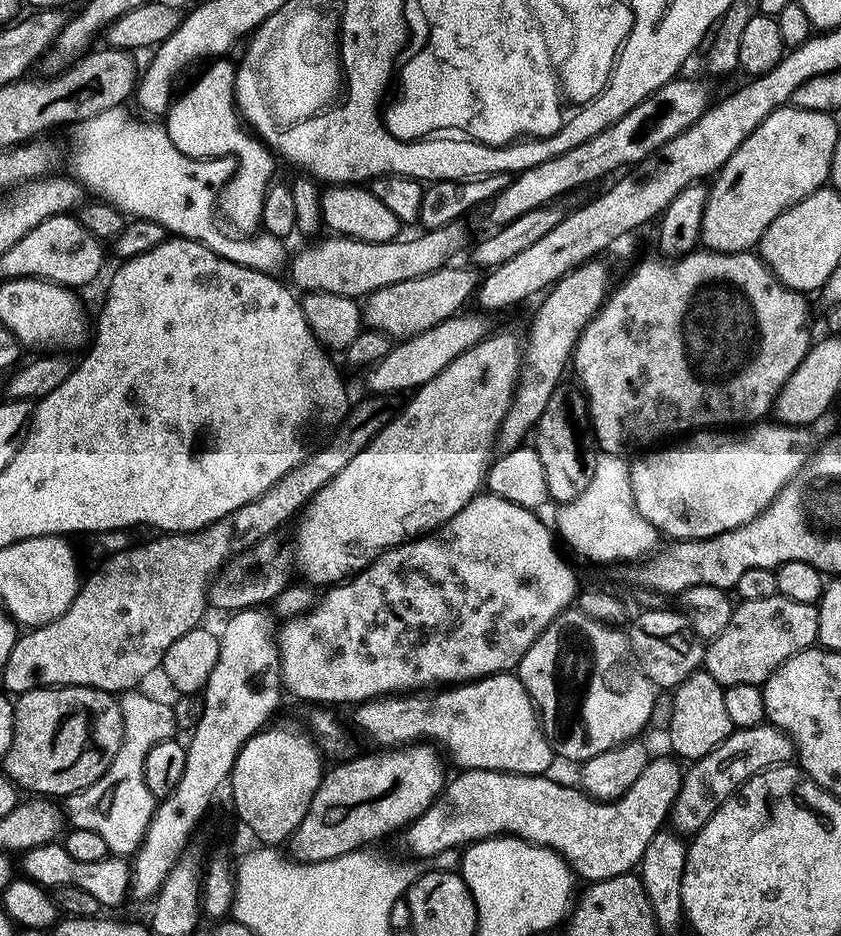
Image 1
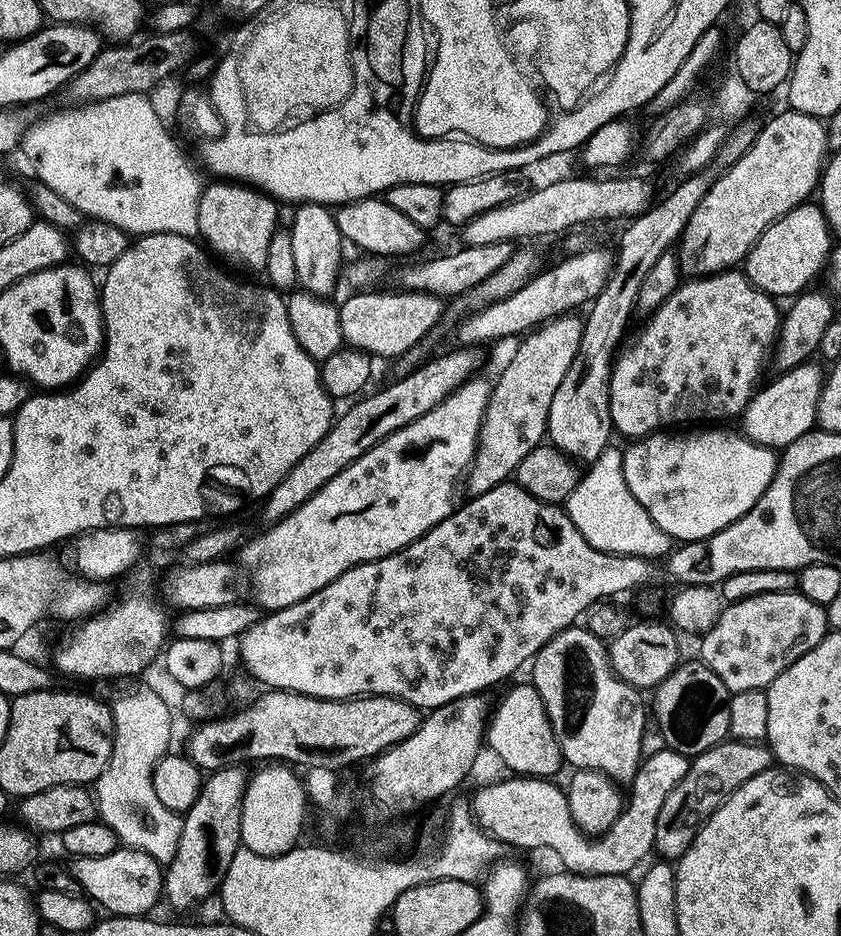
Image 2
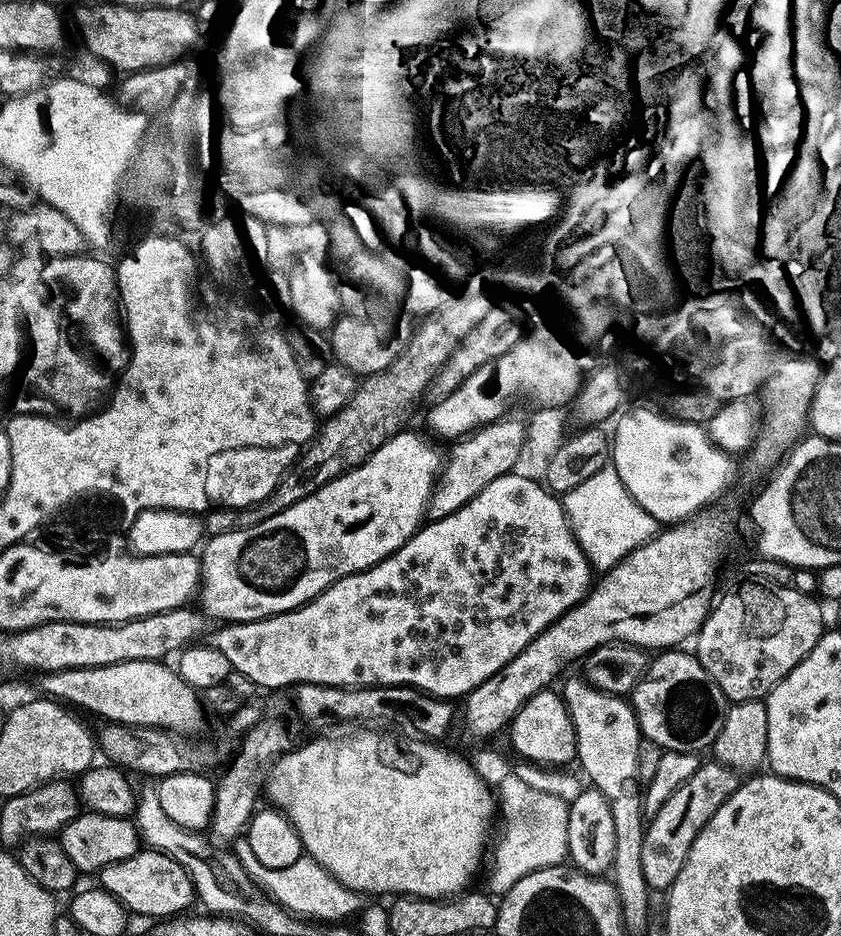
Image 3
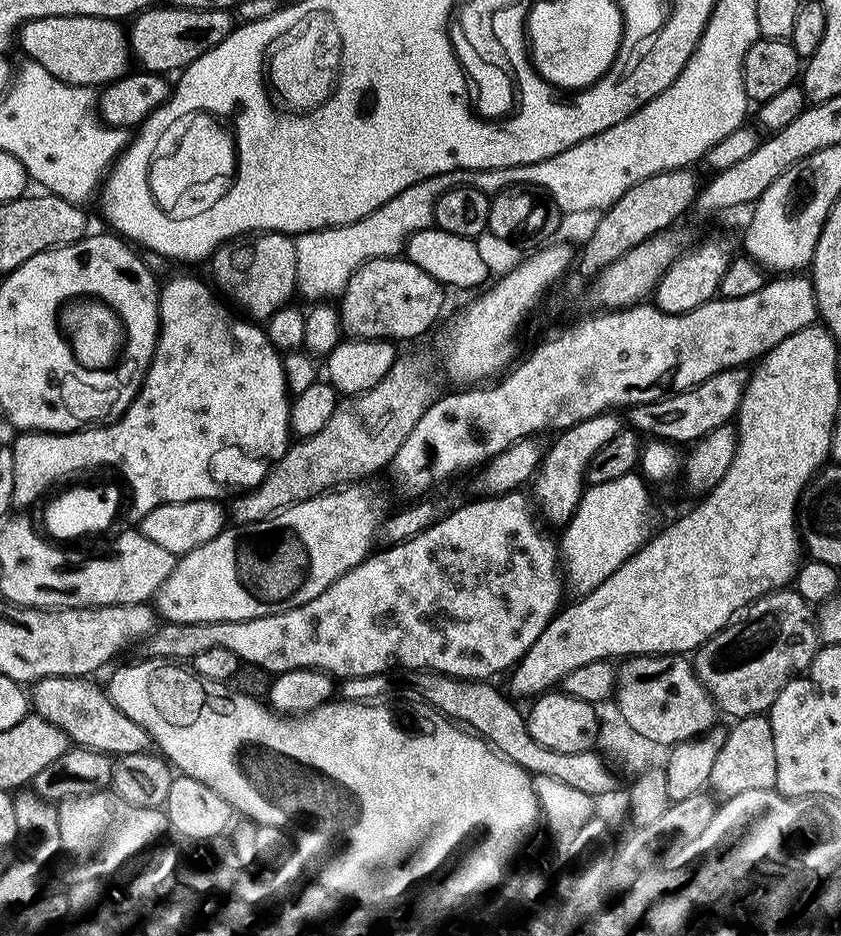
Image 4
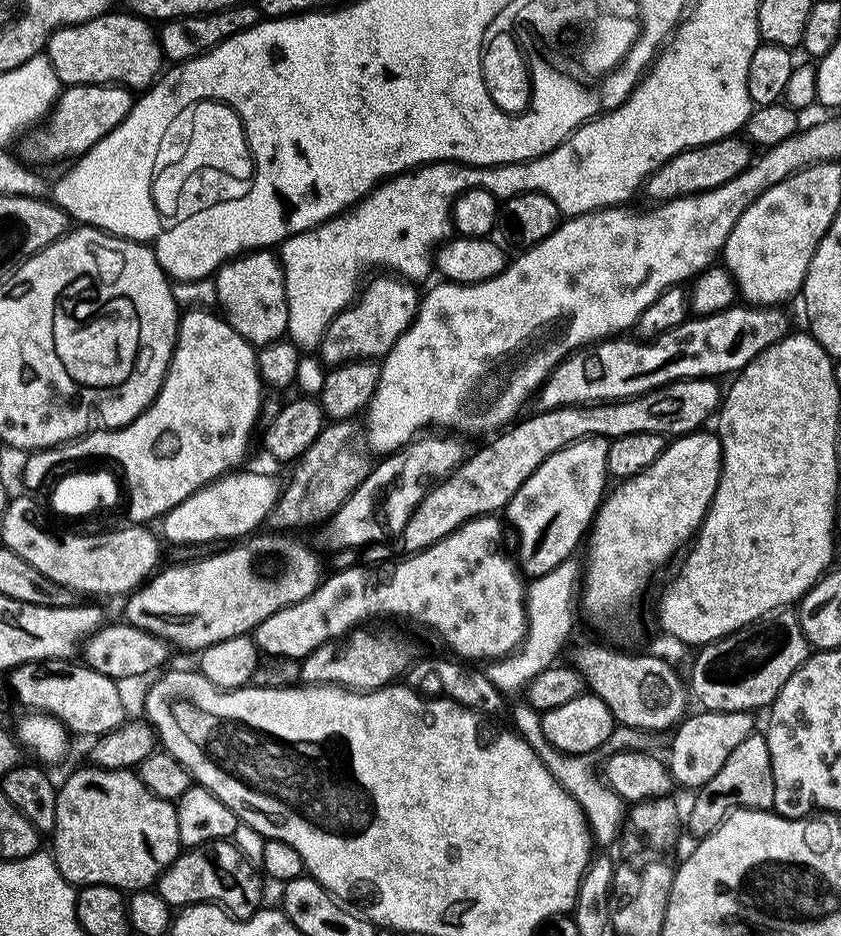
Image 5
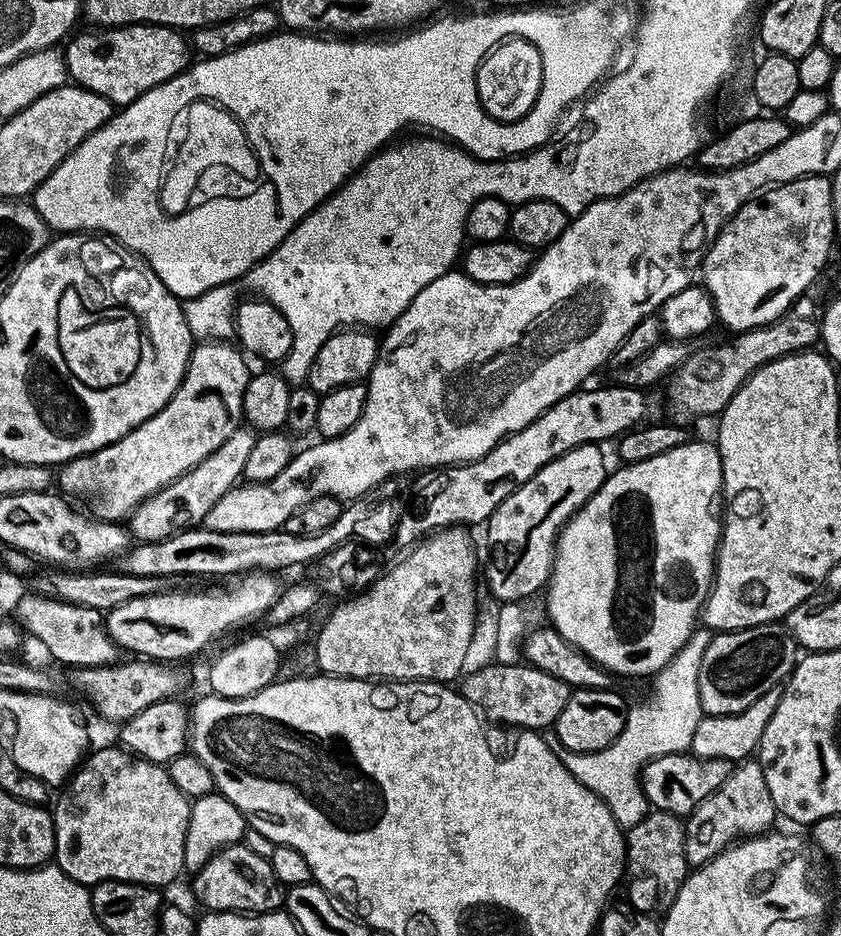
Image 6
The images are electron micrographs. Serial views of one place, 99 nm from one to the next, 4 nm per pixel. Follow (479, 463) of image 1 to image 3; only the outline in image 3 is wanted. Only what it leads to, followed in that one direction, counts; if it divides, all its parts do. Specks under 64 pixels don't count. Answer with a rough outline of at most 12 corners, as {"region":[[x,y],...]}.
{"region":[[401,430],[211,537],[220,622],[301,608],[421,527],[442,452]]}

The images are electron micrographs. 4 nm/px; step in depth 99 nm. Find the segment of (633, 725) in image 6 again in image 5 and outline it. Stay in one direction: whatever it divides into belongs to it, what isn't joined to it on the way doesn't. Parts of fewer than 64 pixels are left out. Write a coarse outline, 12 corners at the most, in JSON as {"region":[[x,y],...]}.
{"region":[[526,702],[512,726],[590,818],[595,843],[612,844],[626,802],[583,759],[560,751],[542,731],[541,713]]}

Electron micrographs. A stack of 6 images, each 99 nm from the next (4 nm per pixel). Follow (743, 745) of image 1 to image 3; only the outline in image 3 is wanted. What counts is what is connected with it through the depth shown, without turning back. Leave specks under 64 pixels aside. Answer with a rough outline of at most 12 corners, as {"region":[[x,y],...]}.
{"region":[[712,758],[647,821],[642,874],[672,887],[706,822],[740,789]]}

